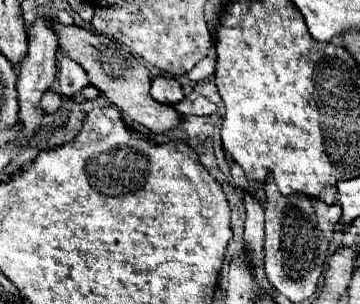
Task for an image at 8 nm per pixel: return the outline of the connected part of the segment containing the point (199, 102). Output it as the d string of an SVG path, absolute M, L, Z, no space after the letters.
M195 91L191 95L187 95L183 101L175 103L173 107L181 115L213 115L217 111L217 105L213 105L209 99L205 99L203 95L199 95Z

